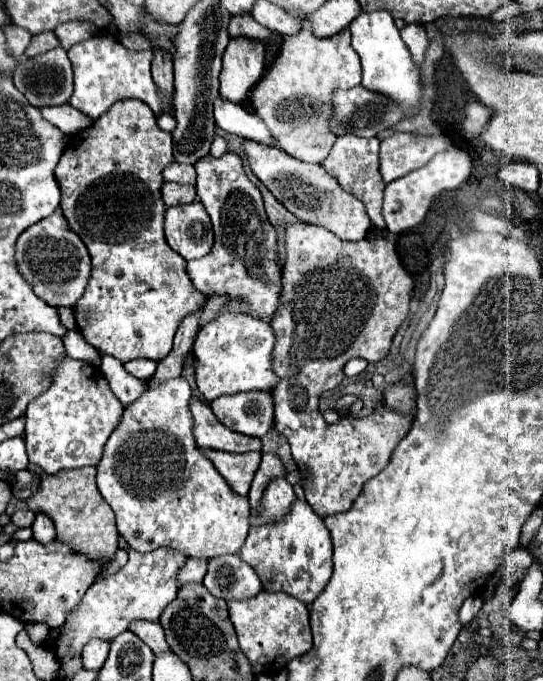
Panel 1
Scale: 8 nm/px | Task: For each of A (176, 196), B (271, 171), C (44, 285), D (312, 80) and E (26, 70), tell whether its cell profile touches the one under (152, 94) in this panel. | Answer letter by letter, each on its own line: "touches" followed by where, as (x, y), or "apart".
A: apart
B: apart
C: apart
D: apart
E: touches (73, 75)

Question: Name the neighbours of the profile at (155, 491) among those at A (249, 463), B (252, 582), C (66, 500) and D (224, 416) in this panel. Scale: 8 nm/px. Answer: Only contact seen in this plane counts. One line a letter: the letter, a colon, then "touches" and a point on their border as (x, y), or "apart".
A: touches (222, 476)
B: touches (223, 554)
C: touches (106, 501)
D: apart

